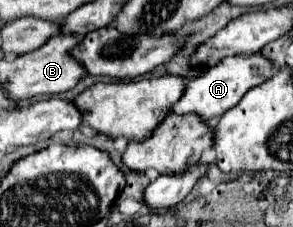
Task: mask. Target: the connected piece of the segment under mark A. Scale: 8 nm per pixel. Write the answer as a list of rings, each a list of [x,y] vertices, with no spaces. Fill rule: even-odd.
[[[262,52],[256,54],[248,54],[248,56],[228,56],[222,58],[218,64],[210,66],[202,76],[188,80],[184,96],[180,98],[178,104],[174,104],[174,112],[176,114],[198,114],[202,120],[212,120],[216,116],[222,116],[226,110],[230,110],[234,104],[238,104],[238,100],[254,86],[270,80],[270,76],[274,76],[276,66],[262,56]]]

